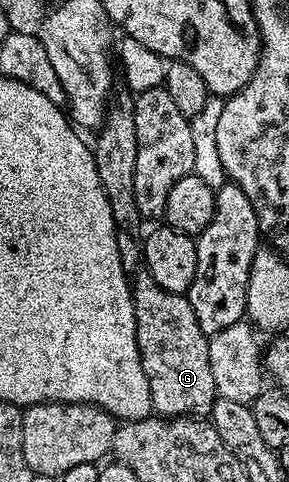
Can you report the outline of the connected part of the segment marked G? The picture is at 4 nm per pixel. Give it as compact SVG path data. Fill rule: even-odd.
M147 270L131 277L136 341L142 370L150 382L152 412L161 418L206 418L218 398L210 371L208 337L190 306L187 295L167 292L154 282Z

